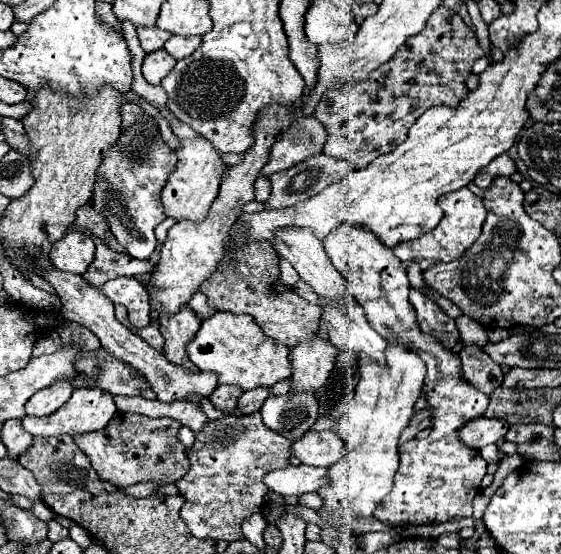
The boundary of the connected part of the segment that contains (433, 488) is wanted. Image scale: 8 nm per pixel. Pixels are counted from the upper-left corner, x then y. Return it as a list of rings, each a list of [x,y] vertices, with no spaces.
[[[340,224],[336,232],[330,232],[328,238],[324,238],[324,250],[362,304],[370,326],[384,338],[392,334],[396,344],[416,352],[428,366],[422,392],[428,398],[428,406],[432,406],[432,432],[424,440],[400,444],[400,468],[394,476],[392,492],[384,496],[374,516],[392,526],[432,524],[446,522],[454,516],[472,516],[472,500],[486,474],[486,462],[478,450],[468,448],[458,440],[458,430],[472,418],[484,414],[488,396],[464,380],[460,358],[452,350],[420,330],[416,312],[408,302],[410,282],[406,270],[390,248],[384,248],[384,244],[380,244],[372,232],[360,228],[360,224],[356,224],[356,228],[352,228],[352,224]]]

